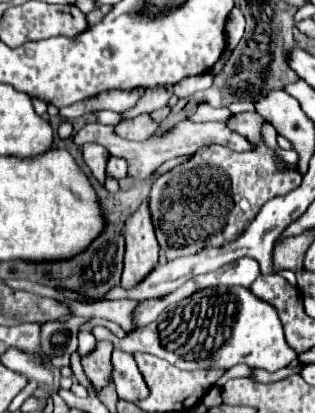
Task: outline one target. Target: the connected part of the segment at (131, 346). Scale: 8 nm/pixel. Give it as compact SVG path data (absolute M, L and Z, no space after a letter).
M206 288L190 298L168 306L158 320L144 328L136 328L128 332L124 338L114 336L108 328L96 326L92 334L98 340L108 340L114 344L114 350L122 352L148 352L162 360L168 360L180 370L196 370L196 368L220 368L228 370L236 364L246 364L250 368L264 370L280 370L298 354L286 344L282 334L282 324L278 320L276 310L256 298L248 288Z

